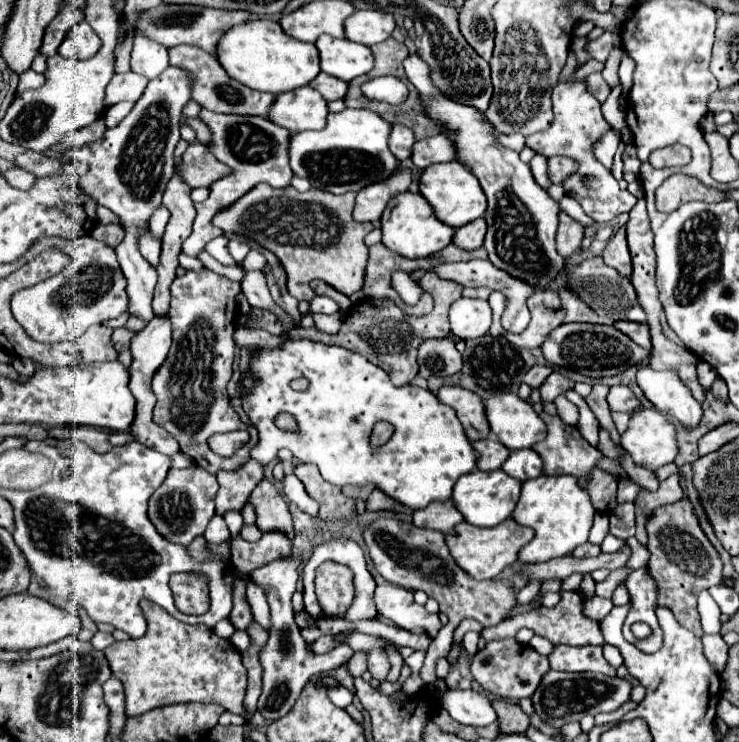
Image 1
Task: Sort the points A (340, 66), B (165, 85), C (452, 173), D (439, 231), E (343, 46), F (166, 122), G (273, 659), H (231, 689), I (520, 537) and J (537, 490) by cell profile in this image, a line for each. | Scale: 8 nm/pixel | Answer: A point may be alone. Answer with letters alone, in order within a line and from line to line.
A E
B F
C
D
G
H
I
J

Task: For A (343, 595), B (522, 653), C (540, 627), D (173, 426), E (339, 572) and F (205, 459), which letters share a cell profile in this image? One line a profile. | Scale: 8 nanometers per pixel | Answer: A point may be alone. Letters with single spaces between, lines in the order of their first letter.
A E
B
C
D F

